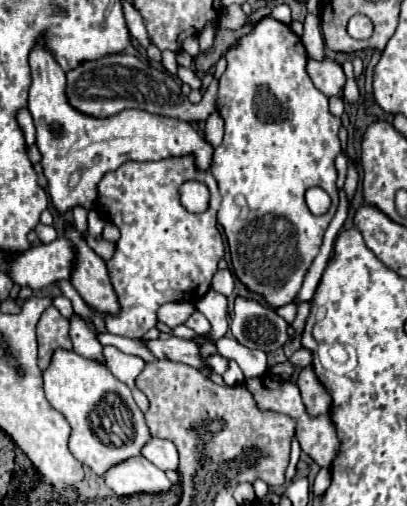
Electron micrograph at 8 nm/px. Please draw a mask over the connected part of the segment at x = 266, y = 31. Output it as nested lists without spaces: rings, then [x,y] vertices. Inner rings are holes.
[[[261,18],[257,26],[227,52],[225,60],[227,70],[219,80],[217,98],[217,110],[225,120],[225,136],[221,146],[215,148],[211,162],[211,172],[223,196],[217,222],[225,230],[231,264],[239,282],[247,290],[259,294],[269,308],[277,310],[285,304],[297,302],[303,278],[319,252],[331,218],[337,212],[339,190],[335,186],[335,156],[341,152],[337,138],[341,120],[329,112],[327,96],[319,92],[307,76],[307,50],[287,24],[273,18]],[[311,186],[319,186],[331,196],[331,218],[317,218],[309,212],[305,192]]]

